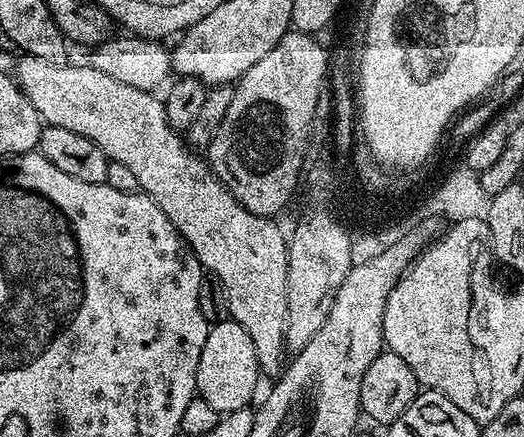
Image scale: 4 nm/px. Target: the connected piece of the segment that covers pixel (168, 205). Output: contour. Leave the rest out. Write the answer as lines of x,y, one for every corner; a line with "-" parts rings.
23,53
18,62
16,81
24,96
36,108
36,112
47,126
68,128
80,136
88,136
96,148
106,153
107,158
116,164
124,164
136,175
139,191
148,195
153,202
172,220
172,224
180,232
180,236
192,248
198,257
203,271
209,272
220,280
224,292
228,296
230,318
248,336
252,336
252,344
256,347
258,368
263,375
281,375
284,370
286,348
286,285
288,284
288,238
277,226
273,217
265,218
259,214
248,212
228,192
224,183
210,169
210,163
201,153
190,149
186,139
168,124
166,103
157,93
131,88
128,84
120,84
112,76
104,72
96,72
88,64
74,66
50,64
39,56

